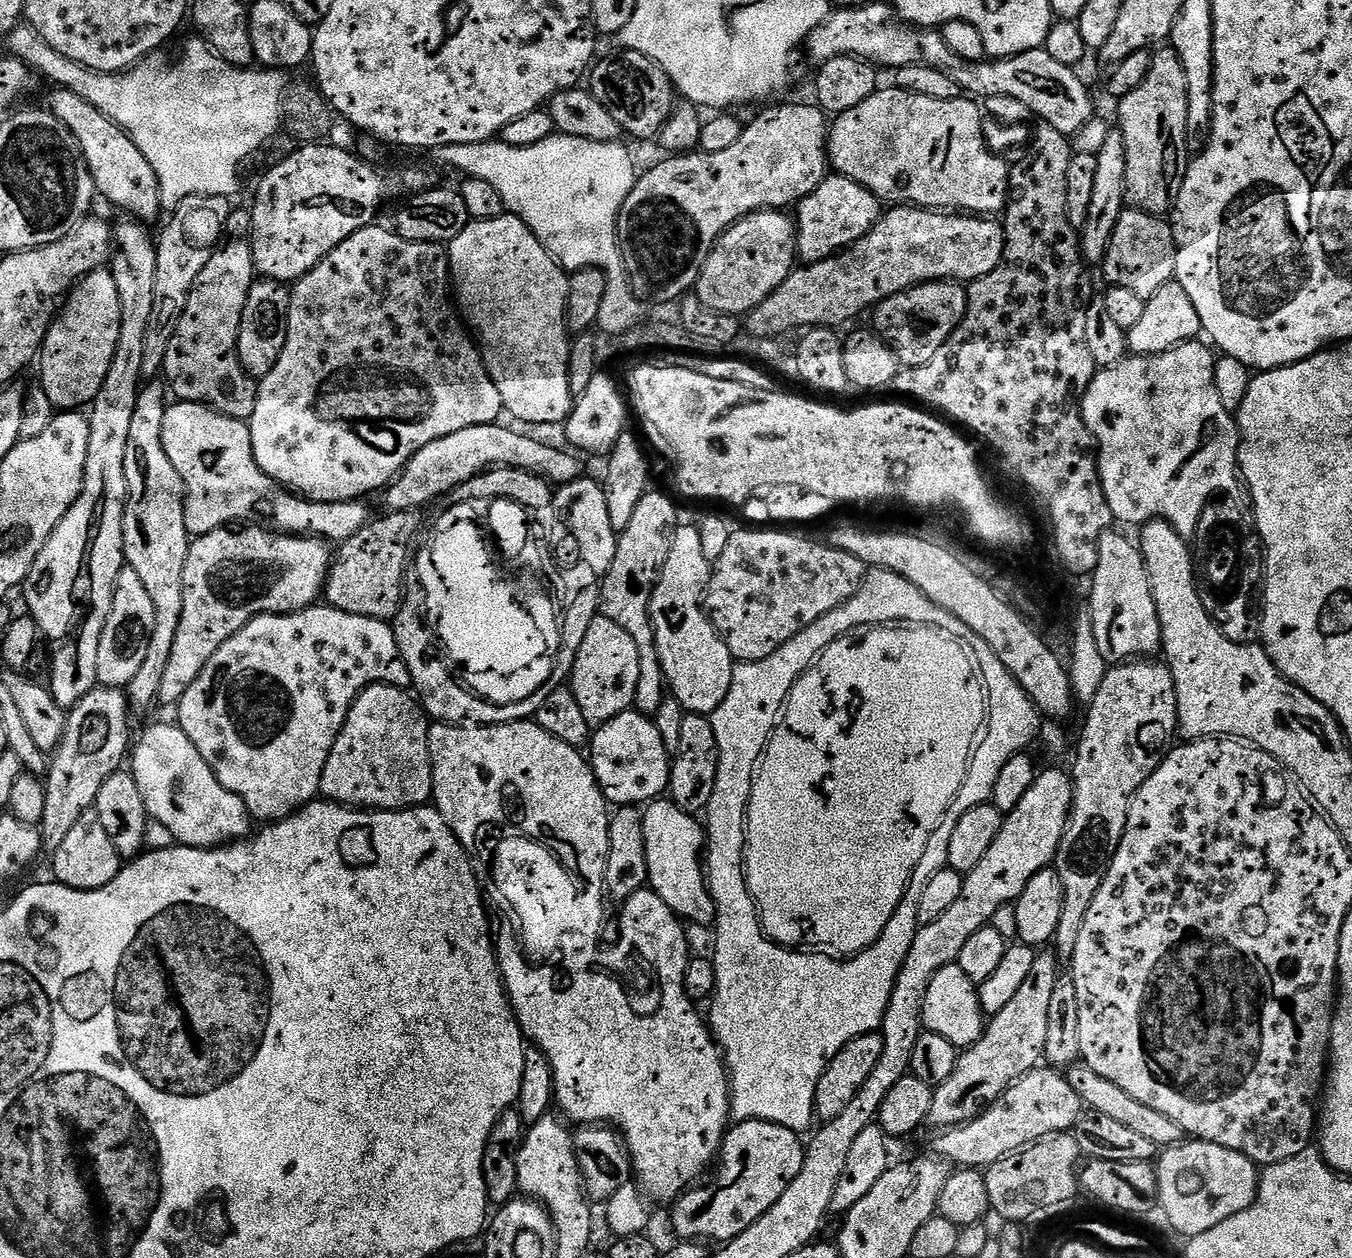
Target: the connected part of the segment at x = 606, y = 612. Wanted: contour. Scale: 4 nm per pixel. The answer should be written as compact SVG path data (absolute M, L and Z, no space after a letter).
M655 490L645 492L626 530L618 533L614 562L598 588L599 615L610 618L610 622L618 622L618 626L622 626L622 630L626 630L630 638L634 638L634 646L638 646L640 677L638 690L634 694L634 708L643 716L655 717L658 706L662 706L666 698L666 681L656 653L656 635L652 629L648 607L654 586L659 582L662 570L666 566L666 558L670 554L672 535L677 523L676 508L672 505L670 497L663 496Z

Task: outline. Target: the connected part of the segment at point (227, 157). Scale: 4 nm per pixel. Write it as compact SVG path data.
M26 22L16 25L14 31L6 37L6 44L13 57L20 60L29 70L41 72L48 80L53 80L56 88L68 88L78 98L86 98L90 106L98 106L102 114L110 117L142 150L146 162L154 166L158 174L160 202L165 209L175 210L179 204L191 196L234 197L240 188L240 167L248 160L276 131L281 131L281 105L284 103L286 85L285 73L280 70L257 70L255 67L235 68L217 56L208 44L199 38L188 40L180 57L168 65L164 54L144 57L139 64L126 72L101 74L58 54Z

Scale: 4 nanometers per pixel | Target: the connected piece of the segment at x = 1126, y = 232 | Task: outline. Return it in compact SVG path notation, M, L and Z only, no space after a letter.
M1137 208L1125 210L1118 218L1118 226L1114 226L1114 238L1110 238L1110 250L1104 255L1102 271L1111 287L1134 290L1134 294L1145 298L1158 294L1158 290L1162 290L1162 286L1169 284L1176 275L1176 239L1171 223L1149 212L1139 212Z

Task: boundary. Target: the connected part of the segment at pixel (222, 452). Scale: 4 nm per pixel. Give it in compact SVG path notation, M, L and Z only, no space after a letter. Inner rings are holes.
M169 403L166 418L162 418L162 446L166 446L166 458L174 462L174 470L178 470L184 479L184 513L189 537L205 536L217 532L219 528L235 525L232 524L235 520L244 520L240 522L259 522L271 531L286 536L311 536L325 542L343 542L354 538L354 534L358 534L369 523L370 515L363 499L316 504L280 487L264 473L262 466L258 466L247 423L224 416L204 404Z

